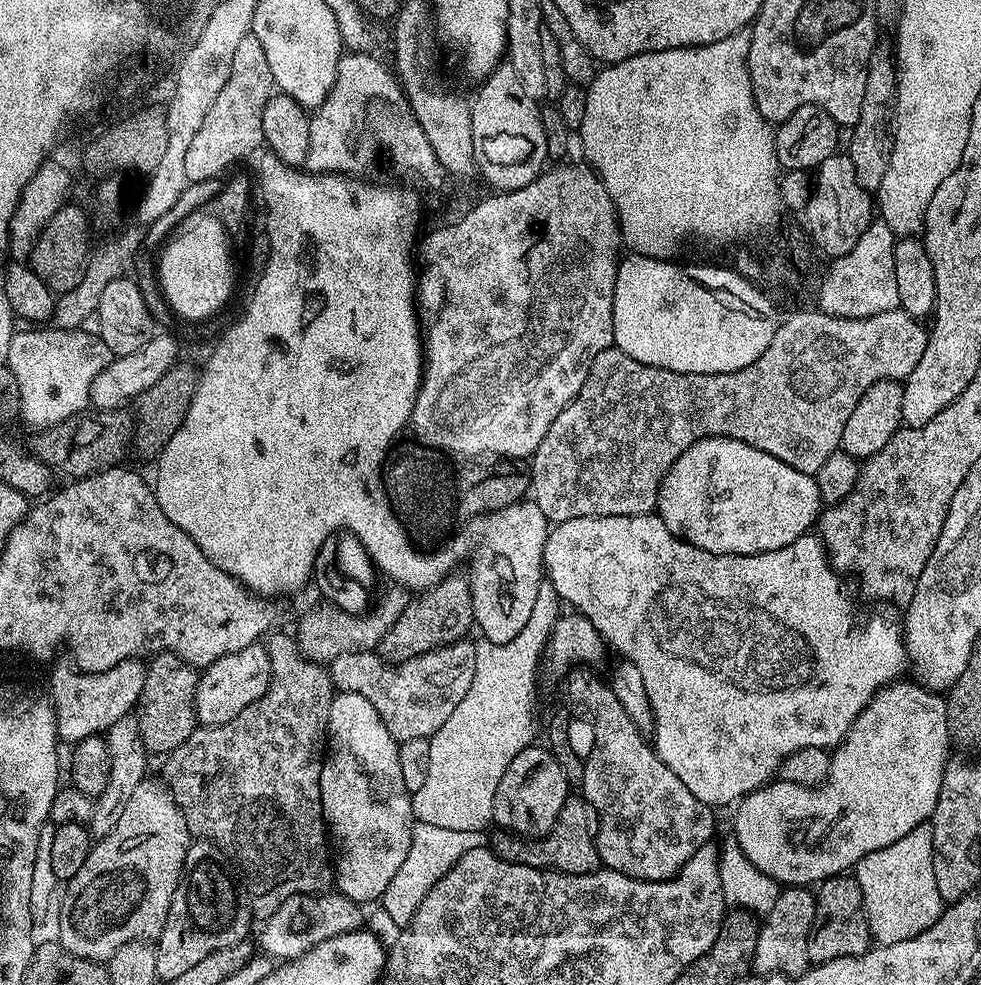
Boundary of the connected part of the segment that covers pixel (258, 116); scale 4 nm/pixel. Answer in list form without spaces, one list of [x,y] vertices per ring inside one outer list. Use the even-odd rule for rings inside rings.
[[[250,34],[242,38],[242,42],[238,42],[238,47],[234,49],[230,76],[226,78],[226,84],[219,91],[218,98],[214,98],[214,106],[210,106],[206,118],[202,118],[198,134],[194,134],[190,146],[186,149],[188,181],[196,185],[203,180],[212,180],[215,176],[223,177],[235,160],[250,155],[256,147],[264,144],[262,110],[266,110],[266,102],[273,95],[274,83],[269,61],[258,38]]]

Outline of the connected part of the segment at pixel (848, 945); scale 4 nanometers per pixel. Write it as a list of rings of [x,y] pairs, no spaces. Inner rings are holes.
[[[841,874],[820,881],[815,889],[816,913],[808,939],[808,958],[813,965],[825,964],[834,958],[860,956],[873,943],[868,929],[868,915],[864,912],[862,890],[855,875]]]

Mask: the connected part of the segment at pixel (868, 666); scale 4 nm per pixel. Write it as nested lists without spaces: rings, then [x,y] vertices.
[[[649,514],[647,516],[591,516],[590,518],[570,518],[566,522],[555,525],[549,531],[546,542],[544,543],[542,572],[546,577],[547,583],[552,585],[552,589],[556,591],[556,595],[560,597],[565,605],[568,604],[569,609],[575,610],[579,615],[585,616],[604,639],[605,645],[609,649],[617,648],[619,655],[625,660],[634,662],[634,666],[638,666],[639,673],[642,674],[642,686],[646,686],[646,698],[650,702],[650,710],[652,711],[652,730],[650,733],[651,743],[656,749],[656,756],[662,762],[666,762],[666,766],[670,766],[670,770],[674,770],[674,774],[682,783],[690,789],[690,794],[694,794],[694,798],[698,798],[703,804],[709,806],[717,806],[716,804],[735,805],[737,802],[749,796],[756,788],[761,788],[763,784],[769,783],[779,773],[780,767],[783,766],[784,760],[790,758],[796,751],[803,748],[823,748],[825,750],[835,750],[839,744],[846,738],[846,734],[850,730],[850,726],[858,718],[858,714],[862,714],[862,710],[872,701],[874,694],[884,685],[899,681],[906,672],[908,664],[908,652],[904,649],[904,633],[902,624],[899,619],[896,620],[892,616],[872,616],[869,620],[856,620],[856,608],[852,605],[852,596],[848,593],[848,588],[843,584],[841,573],[837,572],[832,566],[832,561],[828,558],[828,552],[824,549],[824,543],[820,540],[819,535],[809,534],[800,536],[794,542],[790,542],[790,546],[782,546],[782,550],[766,550],[762,554],[750,554],[749,556],[731,556],[730,554],[714,554],[702,550],[693,544],[687,544],[684,540],[679,540],[670,530],[666,530],[664,523],[660,521],[659,515]]]

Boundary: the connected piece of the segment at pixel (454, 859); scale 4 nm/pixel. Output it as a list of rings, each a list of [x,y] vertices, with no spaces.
[[[413,823],[410,850],[406,850],[406,859],[402,861],[402,866],[398,866],[398,874],[394,874],[382,897],[384,912],[397,924],[397,929],[408,927],[418,906],[422,906],[422,898],[434,890],[434,886],[455,866],[462,854],[485,847],[484,838],[485,833],[478,830],[449,830],[442,826]]]

